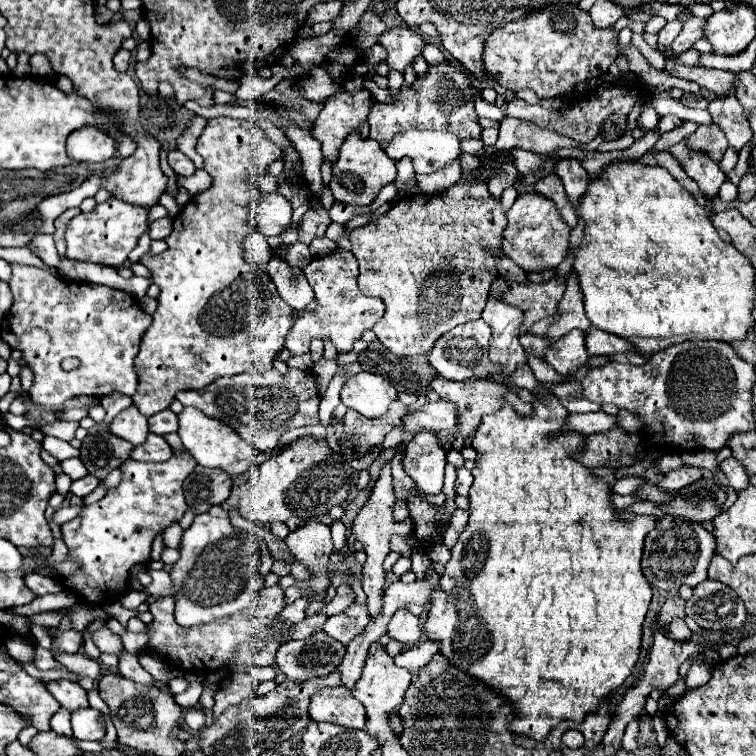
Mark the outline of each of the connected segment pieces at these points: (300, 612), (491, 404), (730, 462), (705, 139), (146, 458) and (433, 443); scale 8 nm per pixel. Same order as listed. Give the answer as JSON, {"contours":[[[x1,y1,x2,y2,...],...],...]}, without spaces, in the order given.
{"contours":[[[303,596,303,598,295,600,293,604,289,604,287,608,283,608,281,610,281,620,285,622,285,626,293,626,293,624,301,622,305,618,305,610,311,602,313,602,311,596]],[[437,376,433,382,431,382,431,388,439,394,439,398,447,400,447,402,453,402,457,404,458,410,458,428,459,432,455,436,455,440,452,443,452,448,461,451,465,446,465,438,471,436,477,428,477,424,481,422,481,418,485,414,493,414,505,400,519,412,519,414,531,414,533,408,531,404,523,402,515,392,511,394,509,388,505,384,497,384,497,382,491,382,491,380,465,380,465,382,449,382,441,376]],[[733,456,721,462,721,472,727,476,729,486,735,488,737,492,749,486,749,476,747,476,747,472,745,472,745,466,743,466,739,460,735,460]],[[717,124,699,126,697,132,687,138,687,142,691,148,707,152,713,160,721,160,727,146,729,146,725,140,725,134,721,132,721,128,717,128]],[[149,434,147,440,135,446,131,452,133,460,143,460,143,462,165,462,171,456,173,456,173,450,169,442,159,434]],[[421,430,405,448,403,468,425,494,439,494,443,488,445,448,431,430]]]}

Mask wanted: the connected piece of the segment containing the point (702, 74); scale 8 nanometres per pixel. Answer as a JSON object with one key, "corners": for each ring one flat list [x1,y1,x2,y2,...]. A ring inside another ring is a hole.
{"corners":[[663,48,661,54,665,56,665,72,677,78,685,78,691,82,697,82,701,88,713,90,717,96,727,96,733,88,735,74,705,66,685,66,677,62,677,54,673,54,669,48]]}

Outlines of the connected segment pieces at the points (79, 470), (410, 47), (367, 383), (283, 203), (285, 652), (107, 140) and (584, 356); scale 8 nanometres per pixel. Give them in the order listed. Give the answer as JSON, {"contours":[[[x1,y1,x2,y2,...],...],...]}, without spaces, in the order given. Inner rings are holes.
{"contours":[[[79,458,63,460,63,462,61,462,61,468,63,468,63,472,65,472,71,480,79,480,79,478,87,476,87,468,85,468,85,464,81,464]],[[395,26,379,36,379,44,387,50,387,64,393,70,405,72,423,50,423,36,407,26]],[[369,372,351,376,341,390,341,402,365,418,385,416,393,400,397,400,395,386,383,376]],[[277,192,257,194,253,204,255,230,261,230,265,236,281,236,285,230,295,228,291,222,291,214,293,206,285,196]],[[317,632,305,640,291,640,279,646,275,664,289,680,309,680,337,670,345,656,345,646,327,632]],[[85,126,67,138,67,152,77,162,105,162,115,154,115,140,103,132]],[[573,330,563,338,555,340,545,354,545,360,563,376,575,374,589,360,589,352,585,346,585,332]]]}

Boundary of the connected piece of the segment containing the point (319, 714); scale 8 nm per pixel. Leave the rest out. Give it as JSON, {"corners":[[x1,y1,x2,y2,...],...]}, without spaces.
{"corners":[[345,686,325,688,313,696,309,706,313,722,331,722,347,728,365,728,367,712,365,706]]}

